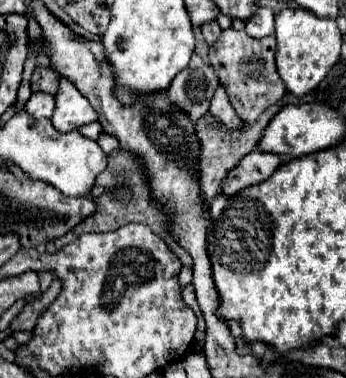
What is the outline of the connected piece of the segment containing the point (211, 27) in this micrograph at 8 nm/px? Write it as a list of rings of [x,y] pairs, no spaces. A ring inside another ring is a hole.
[[[212,20],[212,22],[206,22],[204,26],[202,26],[202,36],[204,36],[204,40],[212,46],[214,42],[216,42],[216,38],[220,36],[220,26],[218,26],[218,22],[216,20]]]

